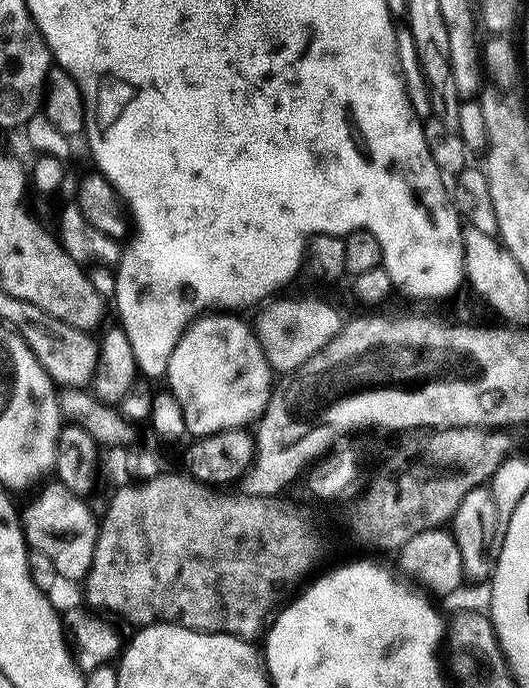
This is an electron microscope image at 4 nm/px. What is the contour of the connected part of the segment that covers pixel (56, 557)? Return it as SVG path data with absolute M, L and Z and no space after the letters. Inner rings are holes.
M53 482L53 484L46 485L20 512L20 525L24 527L24 541L28 543L29 549L46 554L46 558L50 558L50 562L54 562L54 570L58 570L58 574L65 581L83 581L94 558L98 520L97 517L96 520L92 517L91 510L84 503L85 501L81 497L74 495L64 484Z

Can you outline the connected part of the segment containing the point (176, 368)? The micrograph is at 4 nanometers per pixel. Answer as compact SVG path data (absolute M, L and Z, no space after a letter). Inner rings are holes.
M201 314L189 324L188 329L182 334L182 338L174 346L174 350L168 359L168 375L166 383L170 387L170 395L178 402L178 406L182 410L182 418L184 419L184 431L189 437L199 438L202 436L209 436L215 432L225 432L231 428L242 428L252 423L259 421L263 415L264 409L268 407L268 401L274 395L274 387L272 388L272 376L274 377L274 369L268 365L268 359L262 346L260 339L256 336L256 329L251 323L248 324L244 320L239 320L239 315L236 314Z

